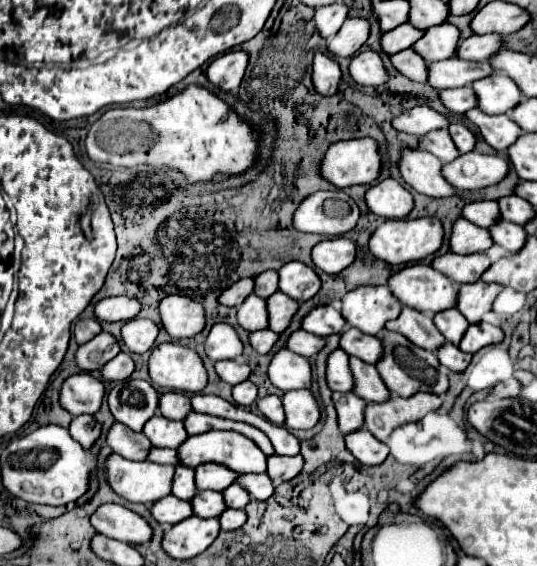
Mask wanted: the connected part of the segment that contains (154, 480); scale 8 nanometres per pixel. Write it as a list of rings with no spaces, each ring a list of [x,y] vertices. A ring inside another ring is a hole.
[[[117,453],[105,459],[105,479],[109,487],[131,503],[155,503],[171,493],[175,467],[151,461],[129,461]]]

